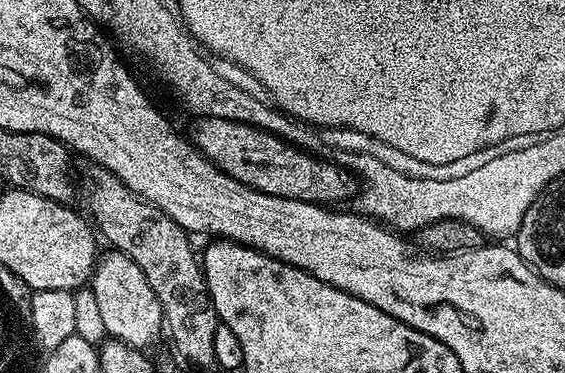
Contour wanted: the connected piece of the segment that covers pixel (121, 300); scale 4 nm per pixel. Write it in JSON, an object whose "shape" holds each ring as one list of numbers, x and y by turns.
{"shape":[[110,249,94,264,94,307,98,310,98,319,102,322,105,333,111,339,119,339,139,349,147,349,164,331,162,303,152,293,152,285,148,285,148,277,125,253]]}

